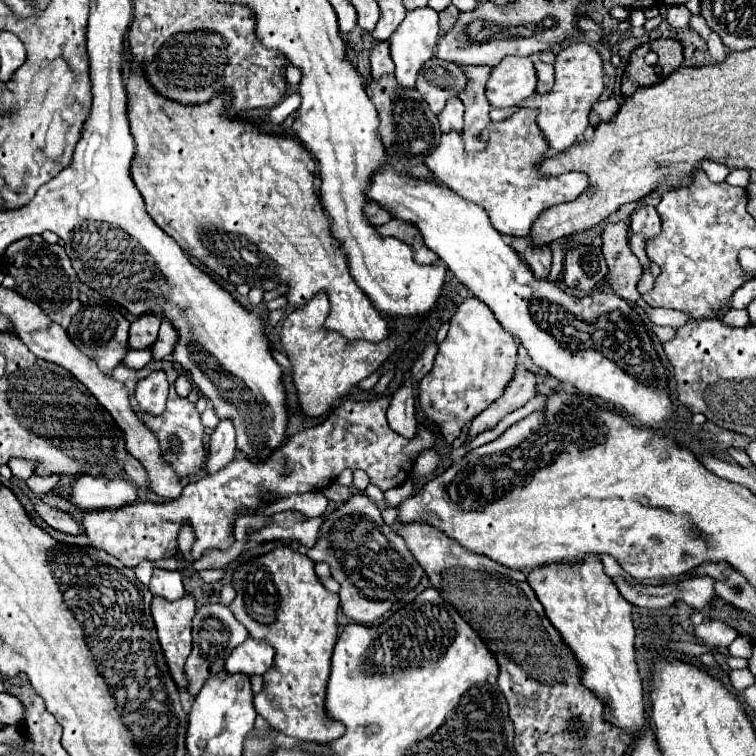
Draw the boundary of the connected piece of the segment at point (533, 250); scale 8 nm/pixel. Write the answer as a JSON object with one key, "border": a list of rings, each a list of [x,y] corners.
{"border":[[[527,237],[525,239],[511,239],[511,241],[513,241],[513,249],[521,253],[521,257],[531,267],[531,273],[535,273],[535,277],[547,277],[549,275],[549,271],[551,271],[549,247],[533,247]]]}

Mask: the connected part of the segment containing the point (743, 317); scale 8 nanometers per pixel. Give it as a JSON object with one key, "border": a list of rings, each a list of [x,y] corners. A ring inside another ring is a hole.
{"border":[[[731,309],[731,311],[727,311],[727,313],[721,317],[721,321],[727,323],[729,327],[745,327],[745,325],[751,323],[745,309]]]}

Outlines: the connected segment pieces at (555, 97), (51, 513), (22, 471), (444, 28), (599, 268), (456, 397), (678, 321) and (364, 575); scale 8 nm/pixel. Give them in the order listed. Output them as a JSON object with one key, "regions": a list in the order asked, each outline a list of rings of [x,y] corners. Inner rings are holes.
{"regions":[[[[573,43],[559,51],[555,59],[555,83],[549,93],[533,93],[519,107],[537,107],[537,125],[543,131],[543,137],[551,151],[563,151],[571,147],[589,127],[589,111],[591,105],[599,99],[605,83],[603,83],[603,63],[599,53],[587,43]]],[[[35,501],[35,513],[47,523],[51,525],[55,531],[61,533],[69,533],[69,535],[77,535],[81,531],[81,525],[75,521],[75,517],[71,513],[65,513],[61,509],[55,509],[47,503],[37,503]]],[[[11,459],[9,461],[9,469],[13,471],[15,477],[27,479],[29,475],[35,473],[35,463],[33,461],[25,461],[25,459]]],[[[449,5],[447,9],[443,9],[443,11],[439,13],[439,25],[441,25],[441,33],[447,33],[447,31],[449,31],[449,29],[455,25],[457,17],[459,17],[459,9],[457,9],[455,5]]],[[[583,245],[565,253],[563,283],[569,289],[591,293],[599,281],[607,275],[607,263],[599,247]]],[[[477,297],[465,299],[451,317],[447,339],[439,345],[433,369],[419,381],[419,407],[425,419],[441,435],[445,445],[451,445],[469,423],[487,405],[503,395],[503,389],[511,383],[517,363],[517,341],[507,333],[497,319],[491,317],[491,309]]],[[[649,309],[647,317],[653,325],[669,325],[669,327],[679,327],[691,319],[689,315],[675,309]]],[[[363,493],[353,495],[343,507],[325,517],[317,545],[307,549],[305,555],[311,561],[325,561],[329,565],[331,577],[341,585],[339,599],[343,613],[361,625],[371,625],[383,617],[425,575],[405,541],[381,521],[381,511]]]]}

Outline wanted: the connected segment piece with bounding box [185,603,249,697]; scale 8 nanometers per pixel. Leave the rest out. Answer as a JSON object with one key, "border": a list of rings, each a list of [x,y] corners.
{"border":[[[207,603],[203,607],[197,609],[195,617],[193,617],[193,651],[185,663],[185,673],[189,679],[189,695],[195,697],[199,693],[199,689],[203,687],[203,683],[215,675],[217,671],[223,671],[225,665],[225,657],[245,639],[249,637],[247,629],[235,619],[235,615],[231,613],[229,607],[221,605],[221,603]]]}

